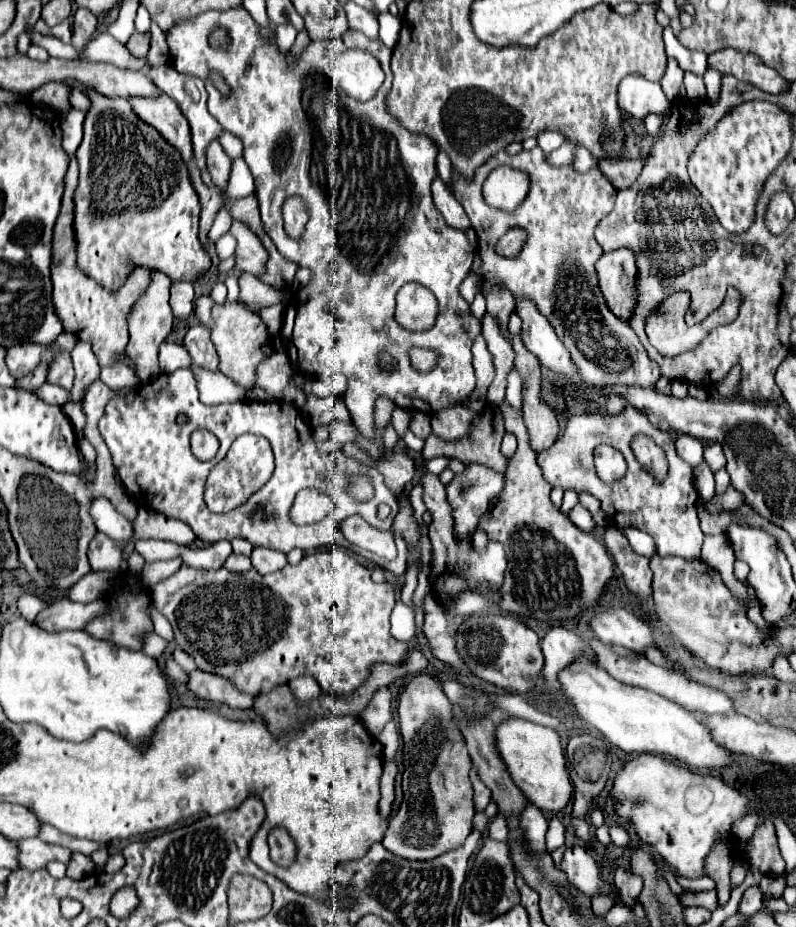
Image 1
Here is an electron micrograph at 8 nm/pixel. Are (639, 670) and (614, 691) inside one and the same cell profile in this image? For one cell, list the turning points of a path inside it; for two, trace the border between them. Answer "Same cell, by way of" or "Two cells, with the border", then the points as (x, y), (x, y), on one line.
Two cells, with the border (598, 666), (602, 667), (608, 674), (611, 674), (620, 682), (659, 694), (683, 706), (686, 710), (695, 713)

